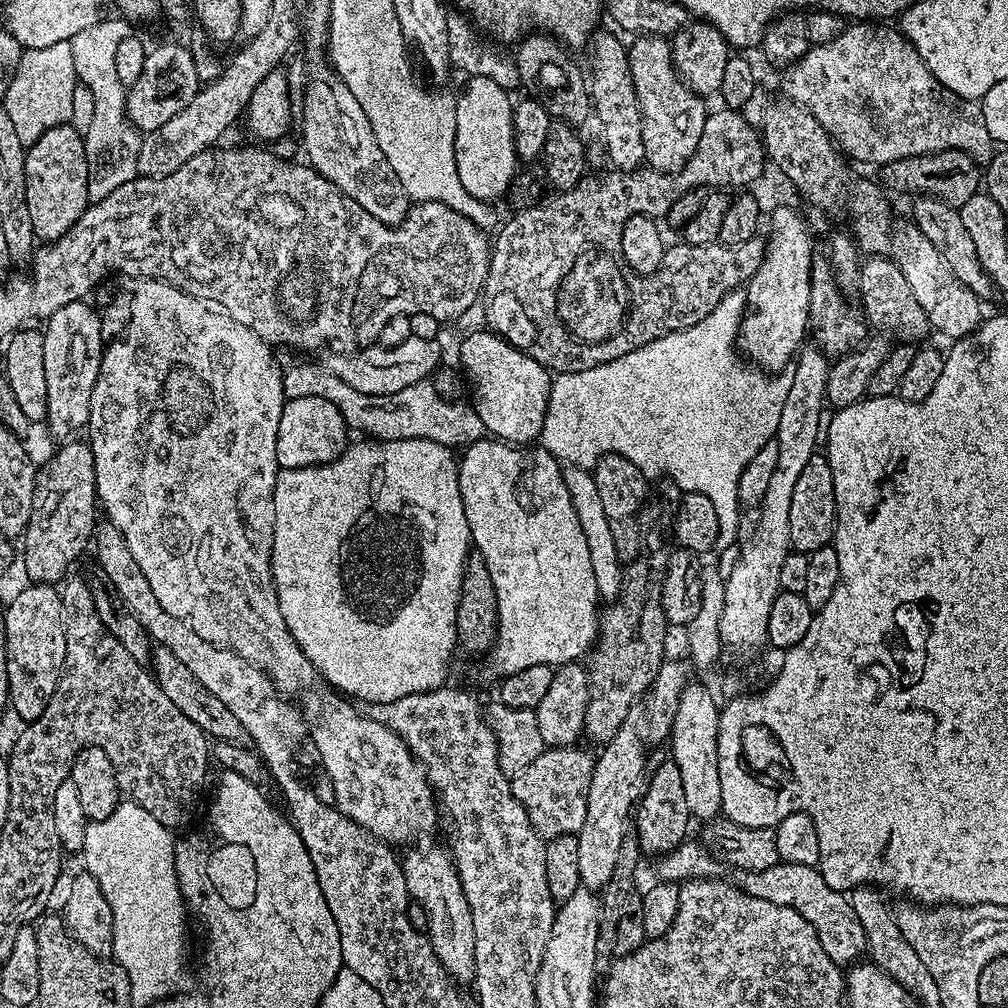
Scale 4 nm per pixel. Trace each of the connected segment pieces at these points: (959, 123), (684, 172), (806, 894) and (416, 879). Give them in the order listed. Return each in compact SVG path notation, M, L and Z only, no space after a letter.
M852 22L847 25L844 33L842 33L840 37L834 38L832 42L811 45L807 54L800 60L789 64L783 73L785 74L783 95L787 97L787 99L793 100L796 104L803 104L806 111L810 114L814 114L814 118L818 118L818 122L828 131L833 141L835 141L853 161L856 159L861 160L864 164L879 166L891 160L897 160L898 158L921 156L922 154L933 151L934 146L947 146L949 148L956 148L960 152L965 152L966 155L981 166L987 165L988 161L991 160L994 155L994 142L990 138L990 130L986 130L986 118L982 118L982 110L980 109L979 103L974 100L962 98L958 94L951 92L949 88L944 88L942 82L938 82L938 78L934 78L934 74L930 72L926 66L926 62L922 62L922 58L916 53L911 42L905 40L903 35L901 35L895 27L892 27L892 29L887 28L888 26L889 25L884 22Z
M740 110L709 111L702 138L679 172L670 175L670 184L688 192L688 180L732 180L732 176L752 176L752 164L766 164L766 153L761 133Z
M781 862L770 866L770 870L746 872L739 878L739 887L743 888L746 894L798 910L798 914L802 914L802 918L806 918L806 922L814 926L818 942L822 942L822 950L830 954L834 963L852 966L867 953L866 930L862 930L862 922L858 922L858 914L854 912L851 899L839 887L833 886L819 867Z
M416 848L403 853L402 867L406 878L406 890L413 901L421 904L428 915L428 941L432 943L438 962L447 970L457 985L471 985L476 978L474 966L474 918L470 914L470 902L462 890L460 873L449 853L440 848Z

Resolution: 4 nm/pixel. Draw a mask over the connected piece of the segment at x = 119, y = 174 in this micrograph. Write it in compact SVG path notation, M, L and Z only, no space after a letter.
M114 16L114 19L102 18L85 30L76 34L69 42L74 56L74 66L77 81L85 84L92 94L94 94L94 112L87 119L83 131L84 149L86 150L87 162L87 196L89 203L96 203L109 197L118 186L135 179L139 175L138 154L141 152L141 142L143 135L139 129L132 125L132 121L127 115L127 87L119 81L118 70L115 69L115 57L118 52L118 45L125 38L134 34L133 25L127 20Z

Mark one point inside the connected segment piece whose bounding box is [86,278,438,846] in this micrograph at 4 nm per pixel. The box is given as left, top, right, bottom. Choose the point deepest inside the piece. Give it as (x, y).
(184, 417)

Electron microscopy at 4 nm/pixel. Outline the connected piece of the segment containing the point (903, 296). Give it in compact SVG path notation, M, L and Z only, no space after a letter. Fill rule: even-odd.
M872 254L861 263L859 296L862 311L869 325L875 331L876 328L880 331L877 333L887 334L889 337L897 336L895 339L900 342L920 342L920 339L930 332L926 314L918 304L918 298L914 298L914 294L910 292L910 286L895 259L884 254Z

